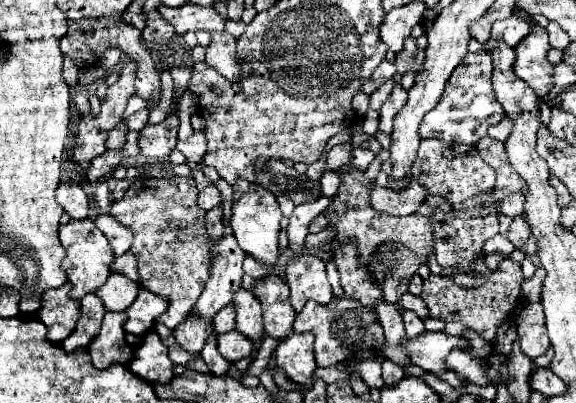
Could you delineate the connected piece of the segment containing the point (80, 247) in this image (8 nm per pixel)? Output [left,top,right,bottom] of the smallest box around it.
[59,218,115,300]

